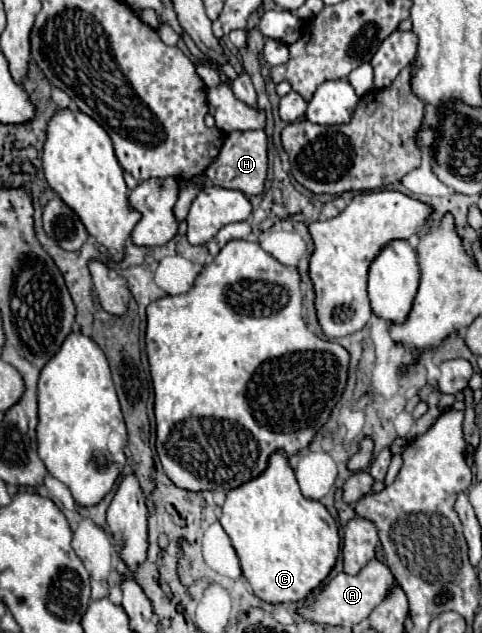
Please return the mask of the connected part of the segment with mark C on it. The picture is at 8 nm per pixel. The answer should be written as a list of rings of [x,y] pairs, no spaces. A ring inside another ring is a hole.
[[[283,451],[269,457],[267,469],[233,491],[225,491],[219,523],[231,537],[243,575],[263,601],[297,603],[331,571],[339,553],[339,531],[323,503],[305,499]]]

